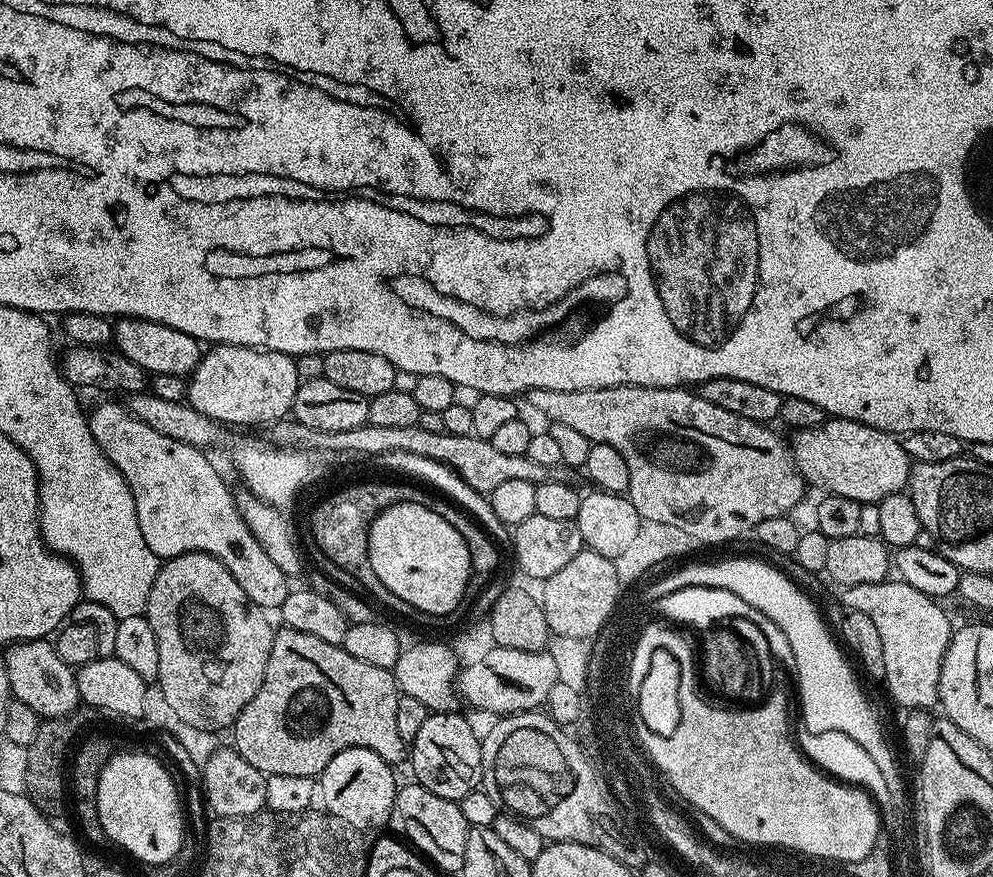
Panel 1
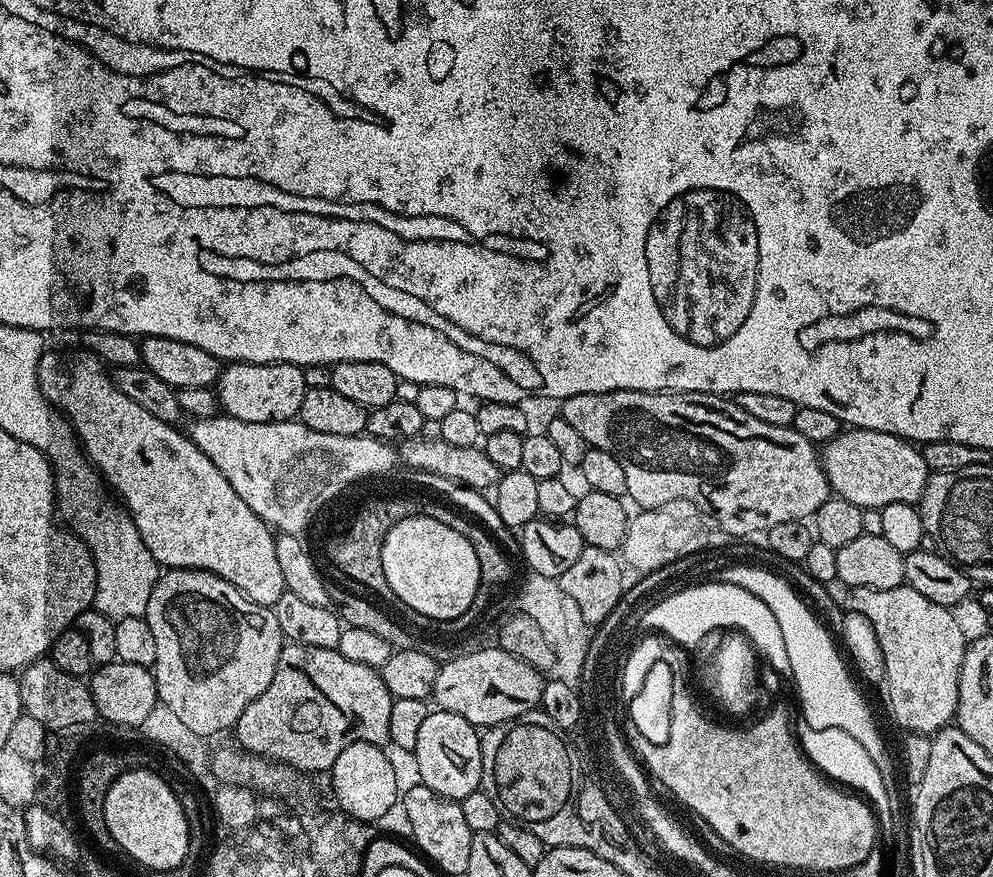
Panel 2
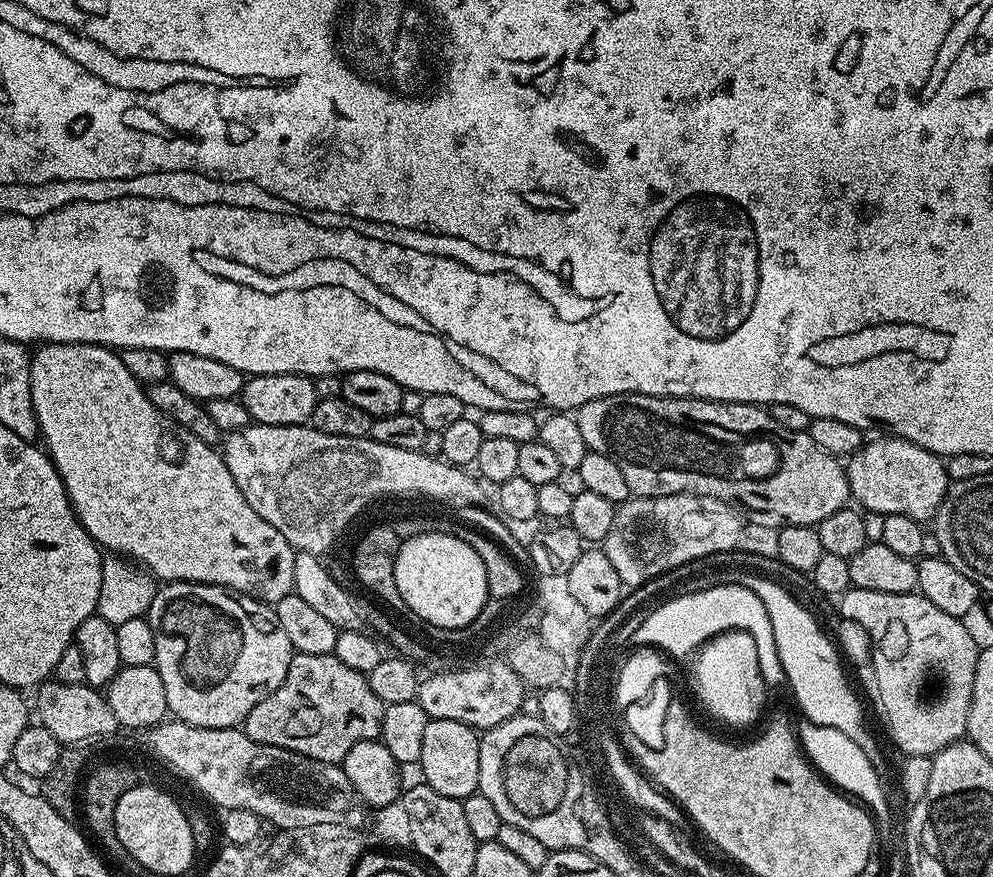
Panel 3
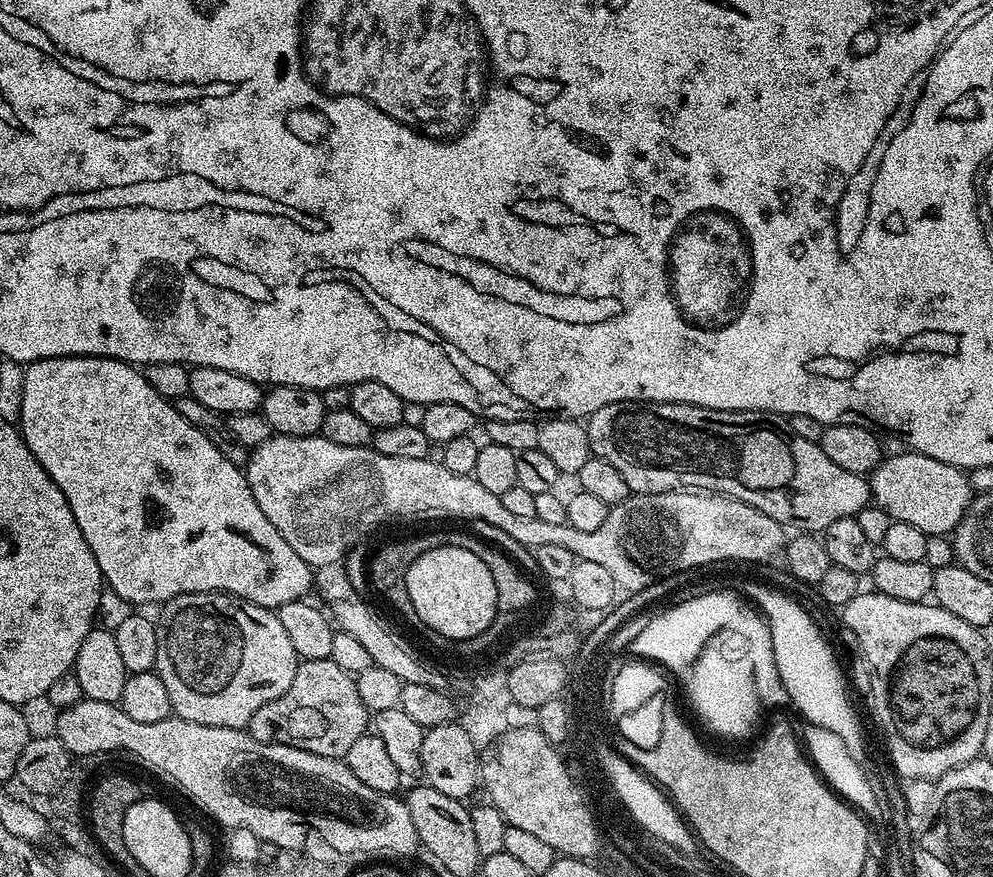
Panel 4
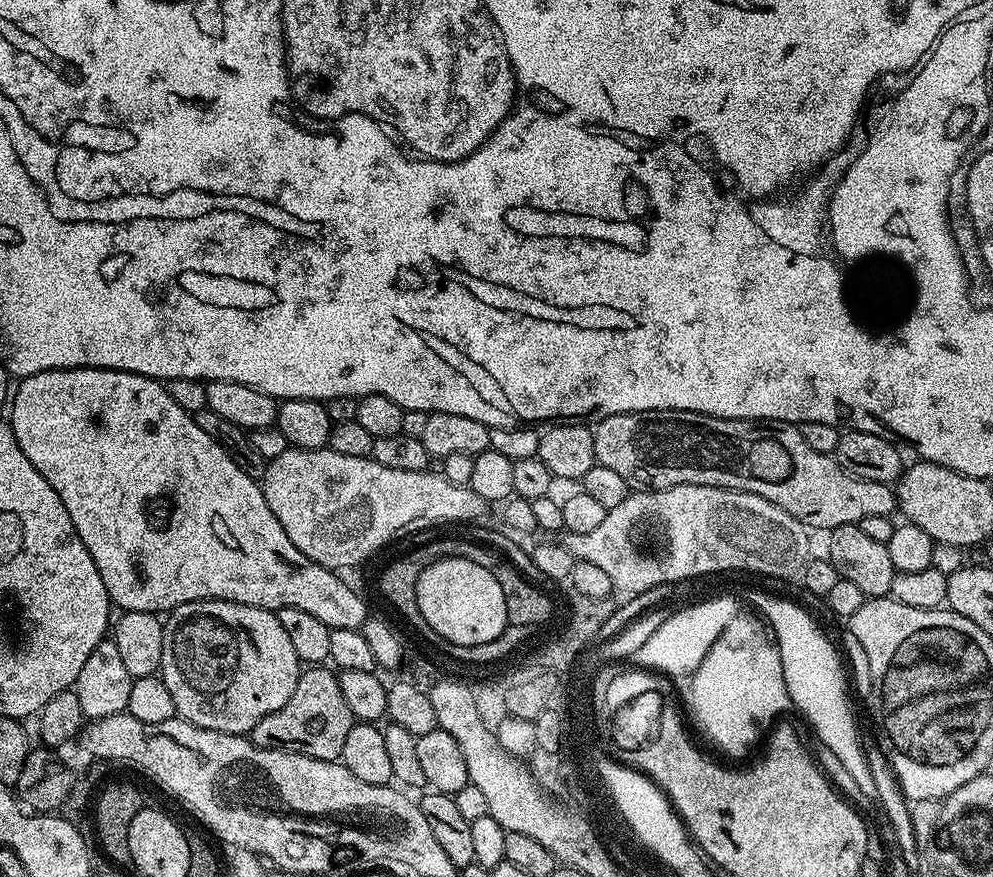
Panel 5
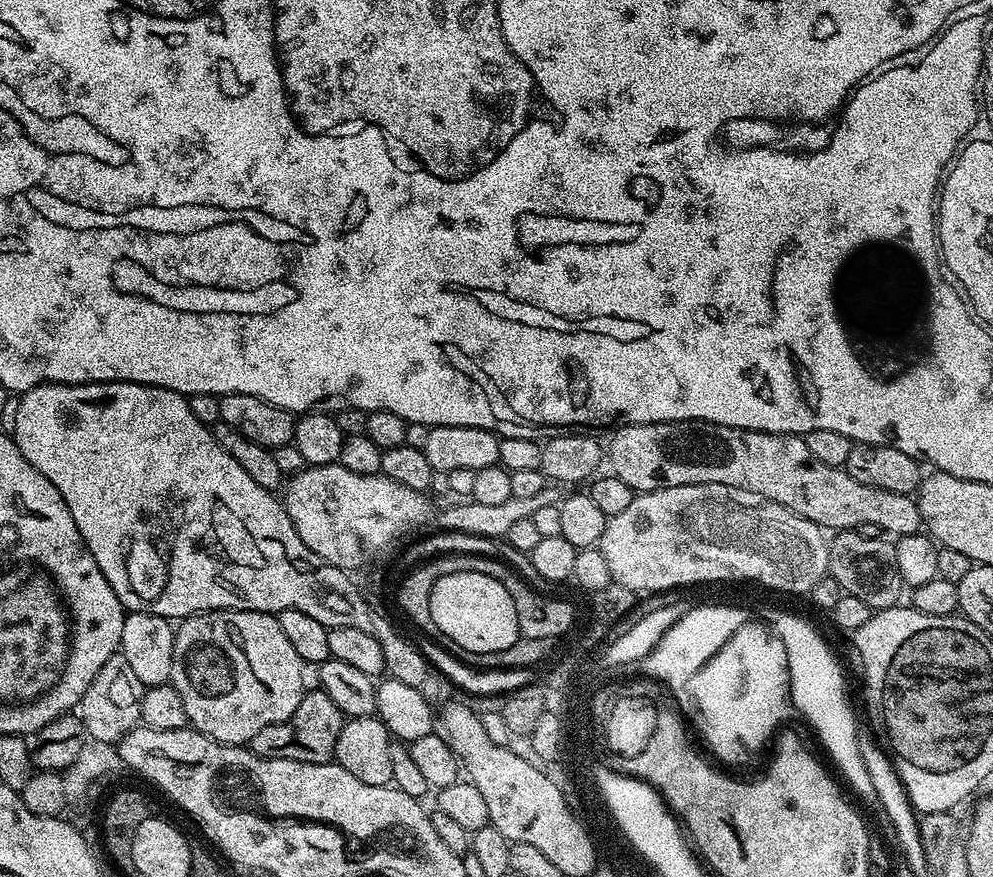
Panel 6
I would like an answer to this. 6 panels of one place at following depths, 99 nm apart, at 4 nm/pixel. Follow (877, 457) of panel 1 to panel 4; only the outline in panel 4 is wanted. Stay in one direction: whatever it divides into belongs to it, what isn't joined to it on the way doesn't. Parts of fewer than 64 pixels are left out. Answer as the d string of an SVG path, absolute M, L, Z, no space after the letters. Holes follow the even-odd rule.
M903 450L897 456L885 455L879 466L870 474L870 496L879 508L884 508L893 520L910 522L910 526L918 526L927 536L948 536L955 532L964 517L964 511L974 499L974 491L969 484L969 477L963 471L946 462L938 462L938 458L926 458L926 454L918 454L911 450Z

